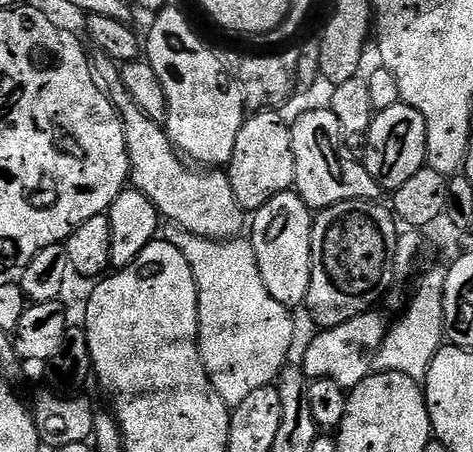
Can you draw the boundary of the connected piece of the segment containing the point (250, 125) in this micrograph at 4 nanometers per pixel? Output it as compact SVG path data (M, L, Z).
M258 111L247 116L236 137L228 172L232 191L236 191L236 199L244 210L256 211L264 207L268 199L294 189L296 155L292 153L290 125L282 122L280 114L278 111Z

